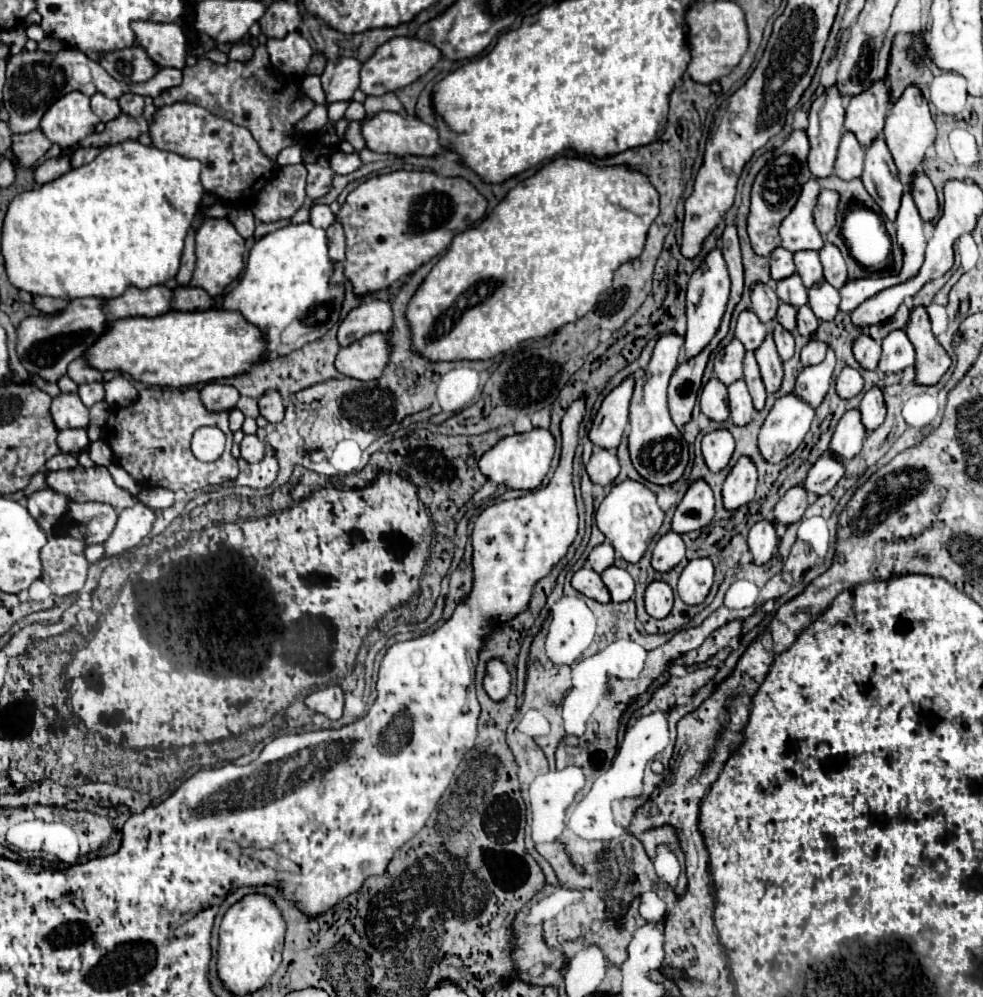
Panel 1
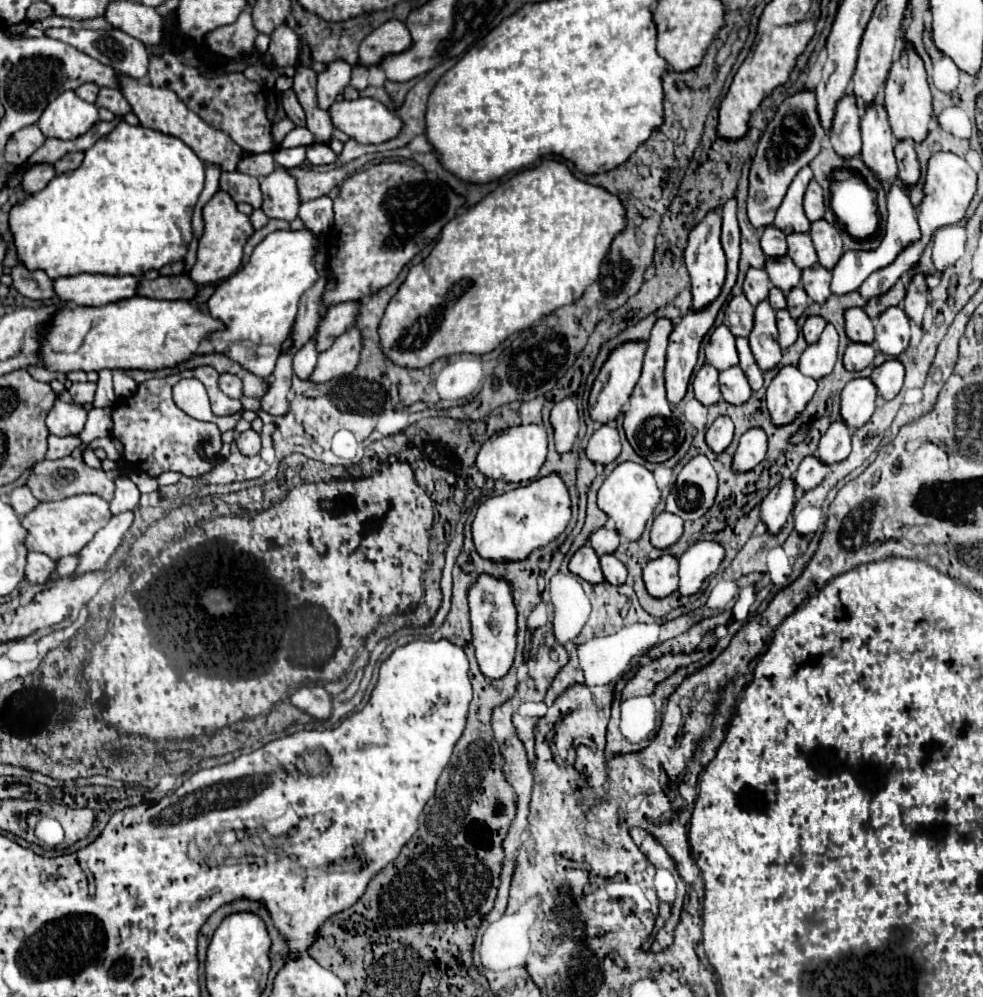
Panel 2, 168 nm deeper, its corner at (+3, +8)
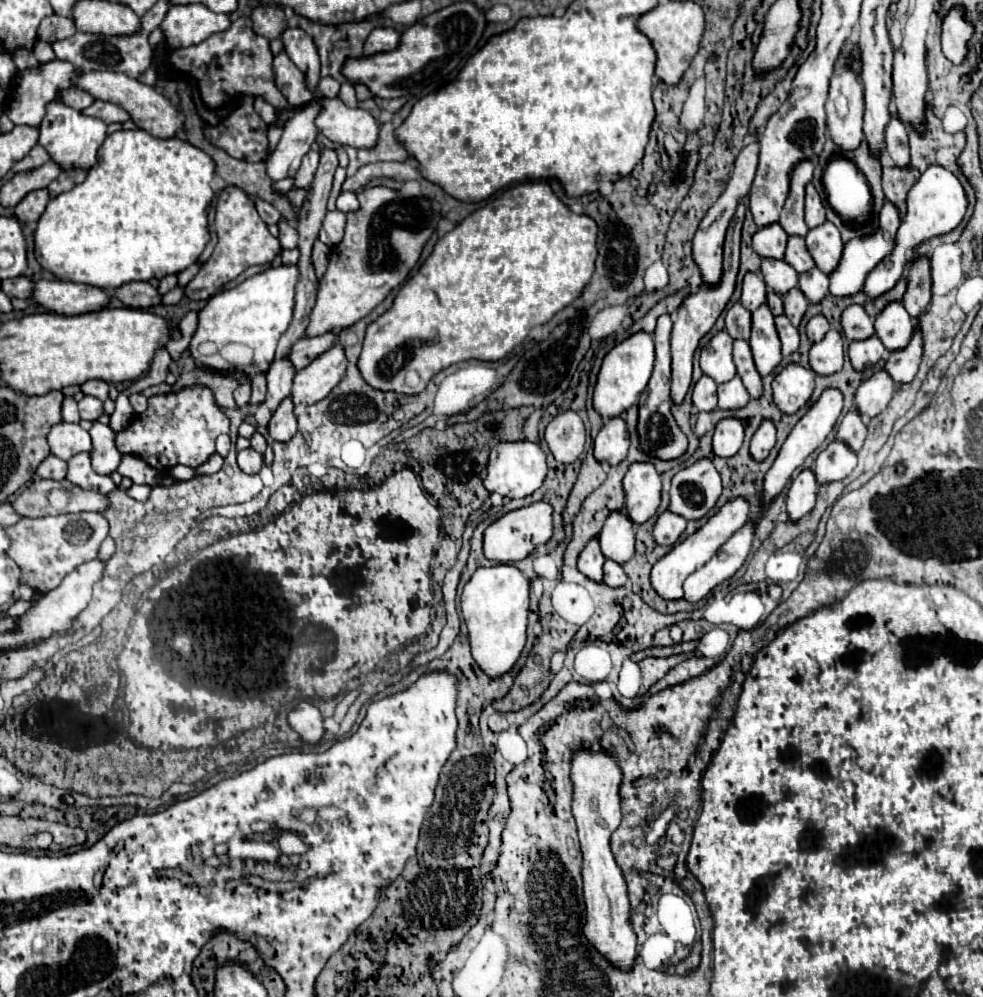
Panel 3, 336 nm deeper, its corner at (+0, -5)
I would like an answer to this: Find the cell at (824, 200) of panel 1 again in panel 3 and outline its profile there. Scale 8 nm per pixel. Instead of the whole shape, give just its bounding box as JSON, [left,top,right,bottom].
[805,183,825,229]

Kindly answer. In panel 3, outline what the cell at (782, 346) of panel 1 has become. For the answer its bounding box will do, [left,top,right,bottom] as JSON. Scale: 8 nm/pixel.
[775,315,799,355]

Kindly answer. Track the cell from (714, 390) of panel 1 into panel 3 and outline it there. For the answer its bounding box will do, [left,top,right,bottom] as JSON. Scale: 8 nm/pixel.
[693,375,717,411]

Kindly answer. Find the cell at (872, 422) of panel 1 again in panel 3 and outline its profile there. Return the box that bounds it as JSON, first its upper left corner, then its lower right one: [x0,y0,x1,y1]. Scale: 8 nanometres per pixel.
[885,327,923,385]

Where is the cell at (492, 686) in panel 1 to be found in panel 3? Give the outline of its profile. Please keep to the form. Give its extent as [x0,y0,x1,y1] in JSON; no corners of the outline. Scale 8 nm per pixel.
[461,565,529,675]

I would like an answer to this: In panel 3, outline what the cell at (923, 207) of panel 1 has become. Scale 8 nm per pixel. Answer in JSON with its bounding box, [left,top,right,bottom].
[885,111,909,165]

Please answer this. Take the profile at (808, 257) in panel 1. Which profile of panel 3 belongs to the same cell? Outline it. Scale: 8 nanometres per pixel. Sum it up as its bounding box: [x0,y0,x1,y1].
[785,235,815,273]

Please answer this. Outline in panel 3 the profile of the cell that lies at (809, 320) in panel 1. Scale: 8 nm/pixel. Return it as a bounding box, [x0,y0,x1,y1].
[783,287,809,327]

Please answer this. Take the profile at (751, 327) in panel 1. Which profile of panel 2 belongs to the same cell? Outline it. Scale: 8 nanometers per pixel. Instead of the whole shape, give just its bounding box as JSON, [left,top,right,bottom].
[724,294,754,336]

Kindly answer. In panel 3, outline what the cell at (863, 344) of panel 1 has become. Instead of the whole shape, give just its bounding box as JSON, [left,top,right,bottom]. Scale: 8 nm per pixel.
[841,305,875,341]

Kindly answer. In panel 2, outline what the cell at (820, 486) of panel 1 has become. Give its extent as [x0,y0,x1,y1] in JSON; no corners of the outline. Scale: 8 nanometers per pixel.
[816,420,850,466]

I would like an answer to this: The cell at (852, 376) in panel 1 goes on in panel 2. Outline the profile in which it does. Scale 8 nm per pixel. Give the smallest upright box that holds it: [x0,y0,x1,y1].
[844,342,874,372]

